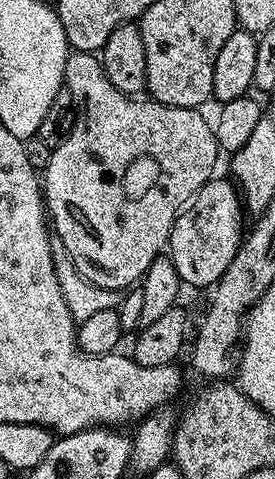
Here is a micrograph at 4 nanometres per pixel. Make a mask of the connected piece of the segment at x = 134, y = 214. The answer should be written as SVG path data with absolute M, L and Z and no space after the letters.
M70 52L65 61L64 88L67 93L73 96L71 98L72 104L79 107L79 112L77 113L77 122L73 124L73 130L66 133L65 140L52 150L49 166L43 171L43 196L47 217L51 222L52 232L61 241L62 247L65 248L65 252L73 261L74 267L78 269L79 275L99 288L125 291L136 286L144 273L149 270L154 259L162 256L163 250L169 244L169 232L175 223L177 214L192 201L193 196L214 176L213 168L217 165L219 150L217 140L213 134L213 126L210 118L205 118L201 111L197 109L171 107L152 99L138 99L136 96L119 91L107 79L100 60L92 53Z

